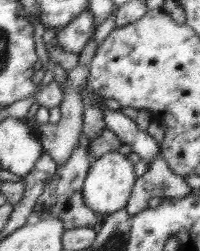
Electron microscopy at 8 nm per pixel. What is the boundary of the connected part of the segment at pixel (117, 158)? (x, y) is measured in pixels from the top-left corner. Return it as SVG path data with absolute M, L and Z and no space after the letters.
M107 152L93 161L83 184L83 201L104 219L125 209L137 180L133 162L120 152Z

